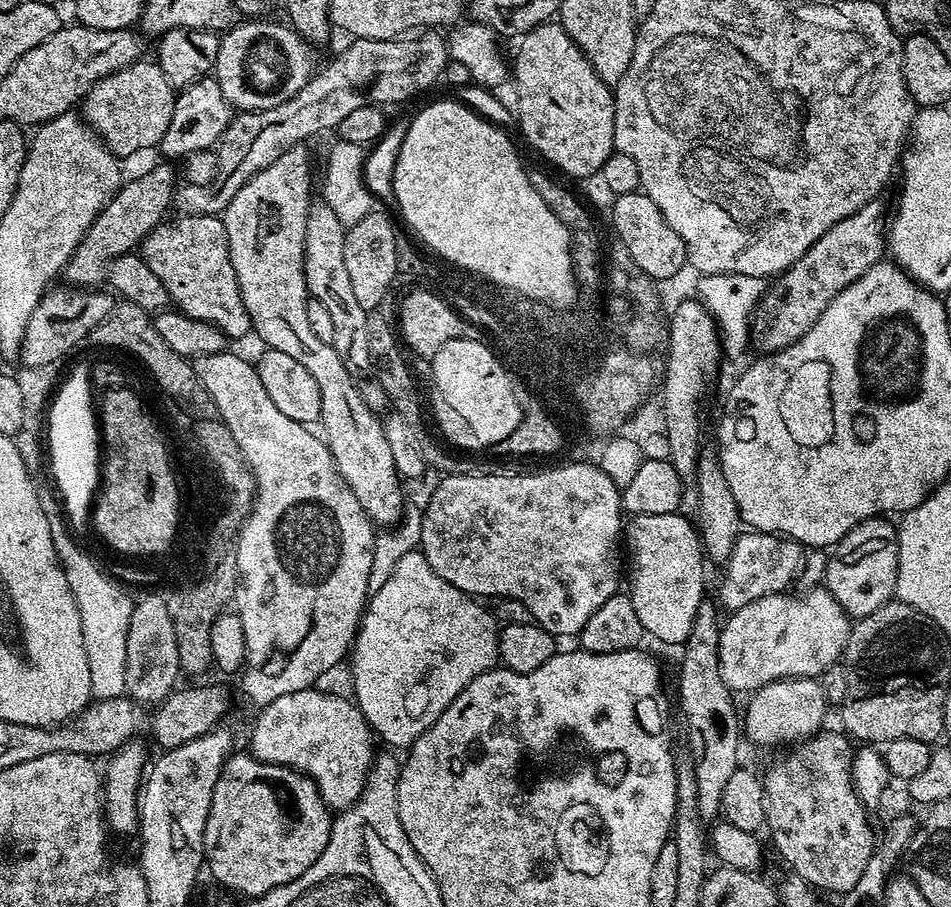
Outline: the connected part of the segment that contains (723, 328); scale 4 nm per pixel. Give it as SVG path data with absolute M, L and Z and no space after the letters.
M701 275L698 279L700 280L696 284L697 297L711 313L720 331L721 360L716 387L718 386L719 395L725 396L734 390L735 383L751 364L748 356L751 345L750 319L766 291L766 284L761 277L752 275Z

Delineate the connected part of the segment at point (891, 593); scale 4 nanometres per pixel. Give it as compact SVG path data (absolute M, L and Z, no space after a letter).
M888 518L864 520L850 530L831 549L828 564L824 568L823 587L836 599L838 606L849 618L874 614L878 606L896 596L898 574L897 525Z

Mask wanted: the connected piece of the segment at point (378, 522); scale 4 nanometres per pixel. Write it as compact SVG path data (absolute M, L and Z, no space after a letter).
M296 144L278 162L270 162L266 170L258 170L234 194L228 207L222 213L226 226L226 238L230 246L230 262L234 266L234 274L238 278L238 290L242 294L242 302L246 306L246 314L250 314L250 322L255 335L265 340L268 348L282 350L282 354L290 354L294 362L299 362L310 373L310 378L318 382L318 398L322 398L322 410L318 421L324 427L322 439L327 444L332 461L340 471L340 477L348 485L348 489L358 498L362 510L372 519L376 526L395 526L405 515L404 496L400 493L402 478L396 472L394 458L390 455L390 445L386 443L386 434L381 417L362 402L362 394L358 394L356 380L344 365L344 359L334 350L330 343L322 342L314 329L310 327L306 315L309 302L306 274L304 273L304 243L306 242L306 218L310 207L308 195L312 192L312 168L308 165L308 152L304 144Z

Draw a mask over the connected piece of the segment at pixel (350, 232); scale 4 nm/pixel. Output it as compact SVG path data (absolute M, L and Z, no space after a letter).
M374 210L362 218L362 222L354 222L344 233L346 246L346 271L350 277L350 286L354 290L358 302L369 310L381 307L385 303L388 291L393 291L395 270L401 263L396 253L396 228L392 220L381 210Z

